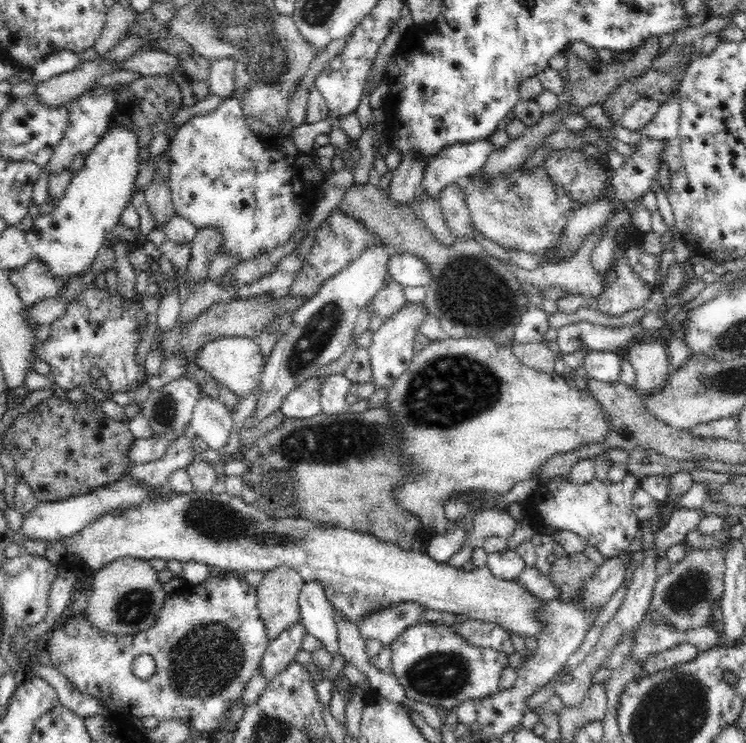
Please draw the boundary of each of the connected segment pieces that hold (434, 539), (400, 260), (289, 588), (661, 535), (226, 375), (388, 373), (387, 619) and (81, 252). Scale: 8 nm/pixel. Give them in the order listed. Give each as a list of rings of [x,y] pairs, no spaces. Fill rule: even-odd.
[[[450,523],[444,534],[433,534],[429,540],[426,554],[436,562],[447,562],[454,553],[464,546],[466,540],[466,528],[464,525],[464,523],[457,525]]]
[[[395,253],[390,256],[386,267],[393,280],[400,283],[402,287],[416,288],[416,286],[430,284],[430,267],[424,262],[424,259],[414,254]]]
[[[284,565],[266,571],[256,586],[256,606],[268,640],[301,622],[298,594],[305,583],[298,571]]]
[[[674,509],[669,522],[655,534],[654,545],[658,560],[666,558],[666,550],[675,544],[683,544],[686,534],[697,528],[697,524],[706,514],[699,510]]]
[[[222,337],[206,342],[197,351],[195,364],[204,372],[210,374],[214,380],[226,386],[233,394],[242,399],[250,395],[256,388],[261,388],[262,374],[267,360],[262,356],[260,346],[253,338]]]
[[[406,302],[398,312],[382,322],[382,326],[371,336],[369,349],[370,364],[372,365],[372,381],[376,389],[388,389],[394,382],[406,373],[414,358],[414,338],[419,326],[428,314],[427,306],[421,302],[414,304]]]
[[[397,602],[391,607],[377,610],[376,613],[365,614],[363,619],[357,622],[357,627],[363,640],[378,640],[383,646],[391,645],[403,630],[422,622],[423,611],[427,609],[418,602]]]
[[[114,125],[110,126],[109,129],[102,135],[102,138],[96,143],[96,146],[85,156],[86,162],[84,162],[84,167],[82,170],[78,170],[78,172],[73,173],[72,180],[70,184],[66,187],[66,192],[62,195],[62,198],[59,198],[56,201],[56,206],[54,206],[54,210],[50,212],[50,214],[45,214],[33,220],[32,226],[25,230],[25,237],[28,241],[28,244],[31,246],[33,257],[42,261],[42,264],[46,265],[46,269],[50,271],[50,275],[60,278],[60,279],[70,279],[78,276],[78,274],[82,274],[84,270],[88,270],[91,264],[94,262],[94,258],[96,258],[96,254],[98,254],[98,250],[102,248],[102,245],[107,242],[109,237],[111,236],[111,230],[118,224],[118,220],[120,220],[120,214],[124,208],[126,208],[126,204],[130,202],[130,198],[132,198],[132,194],[134,194],[134,182],[136,182],[136,176],[138,176],[138,172],[140,169],[140,164],[144,162],[141,160],[138,155],[138,135],[136,131],[132,131],[132,127]]]

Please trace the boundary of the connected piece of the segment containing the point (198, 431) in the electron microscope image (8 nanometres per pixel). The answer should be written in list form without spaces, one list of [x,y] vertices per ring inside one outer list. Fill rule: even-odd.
[[[201,392],[200,401],[189,422],[190,431],[210,449],[222,451],[228,443],[233,442],[236,434],[232,414],[224,404]]]

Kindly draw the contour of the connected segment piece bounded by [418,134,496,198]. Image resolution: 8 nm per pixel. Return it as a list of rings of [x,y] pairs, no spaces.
[[[488,134],[486,138],[480,138],[474,143],[470,144],[448,144],[448,146],[442,146],[442,150],[432,158],[431,162],[424,172],[422,177],[419,192],[423,196],[429,196],[429,198],[439,198],[440,192],[451,185],[455,180],[468,178],[478,172],[485,166],[487,156],[493,152],[493,144],[489,141],[491,134]]]

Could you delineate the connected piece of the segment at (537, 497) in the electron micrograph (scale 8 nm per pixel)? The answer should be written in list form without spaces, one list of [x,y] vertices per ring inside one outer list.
[[[627,473],[622,481],[604,482],[594,477],[590,482],[574,483],[568,476],[557,476],[543,481],[533,496],[525,503],[525,516],[548,525],[556,531],[568,530],[574,532],[590,546],[596,546],[605,556],[613,557],[625,550],[634,538],[641,524],[634,513],[634,493],[641,487],[642,478],[636,478]]]

